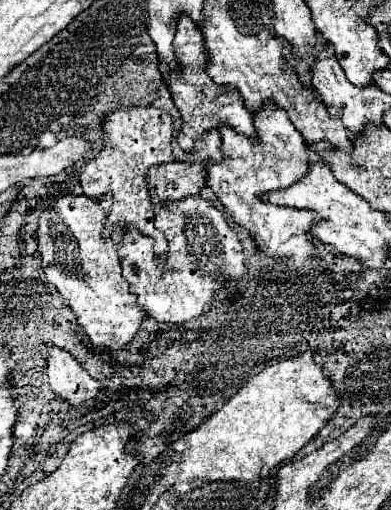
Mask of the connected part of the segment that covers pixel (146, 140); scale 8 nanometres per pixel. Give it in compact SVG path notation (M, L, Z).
M134 107L134 109L118 109L114 113L110 113L104 119L104 147L100 149L100 153L88 161L82 169L80 169L80 185L86 193L86 197L90 199L98 199L102 201L104 197L112 199L114 205L114 213L118 215L118 223L120 227L132 227L136 225L136 229L142 235L148 235L156 241L154 251L156 251L156 261L158 267L166 265L166 249L168 249L168 241L164 237L164 233L160 229L154 227L154 211L152 211L152 203L150 203L150 189L146 189L146 173L150 167L154 165L162 165L162 163L170 163L176 161L176 157L172 155L172 135L174 135L174 123L172 117L158 109L158 107Z

